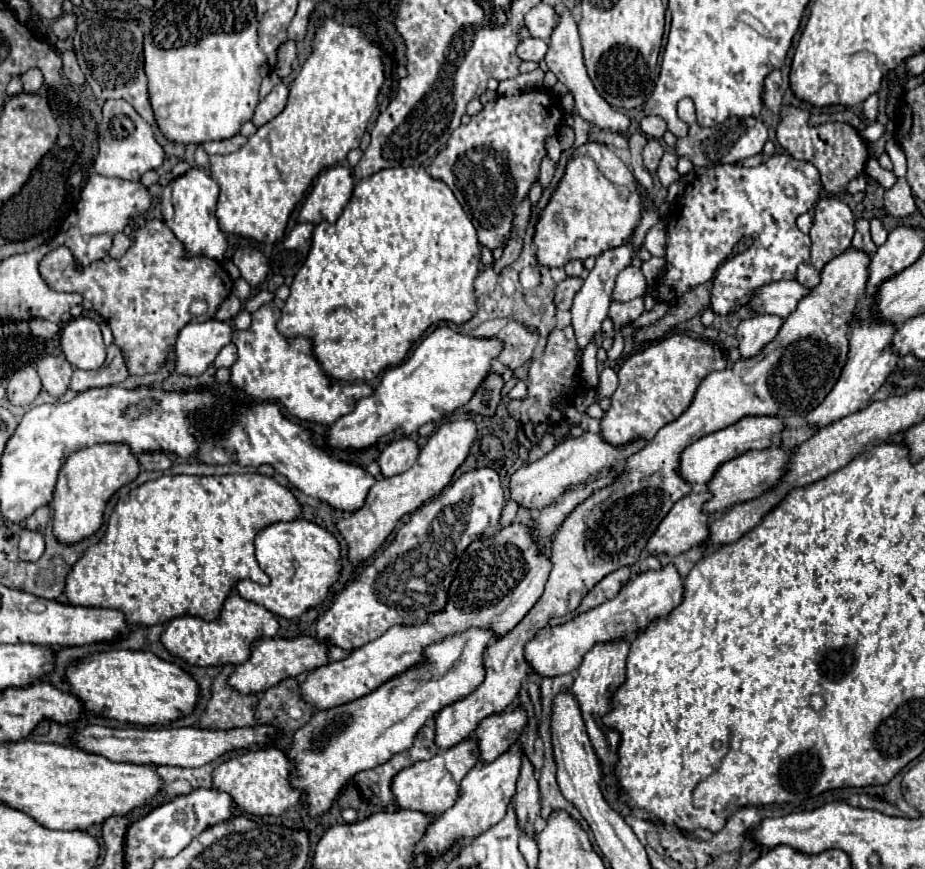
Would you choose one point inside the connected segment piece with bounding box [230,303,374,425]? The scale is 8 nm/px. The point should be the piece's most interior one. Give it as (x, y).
(270, 368)

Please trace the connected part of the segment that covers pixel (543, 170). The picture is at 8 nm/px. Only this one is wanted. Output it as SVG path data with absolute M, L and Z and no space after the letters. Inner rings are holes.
M544 155L542 163L540 163L540 183L542 183L542 187L548 187L552 175L554 175L554 161L548 155Z

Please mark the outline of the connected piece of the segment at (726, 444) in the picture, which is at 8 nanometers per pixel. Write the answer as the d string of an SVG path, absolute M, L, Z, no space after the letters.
M748 415L748 417L742 417L734 425L724 427L720 431L714 431L710 435L704 435L702 439L694 441L692 445L688 445L682 451L680 475L688 483L706 485L712 479L712 475L716 473L716 469L724 461L730 461L730 459L734 459L740 453L746 453L750 449L768 449L772 445L774 437L782 433L782 429L784 429L784 419L782 417L774 417L774 415Z

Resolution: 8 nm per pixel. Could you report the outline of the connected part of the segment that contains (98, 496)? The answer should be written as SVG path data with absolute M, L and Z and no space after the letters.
M118 443L92 445L70 455L58 475L58 483L52 499L52 507L54 507L52 531L58 543L74 545L82 539L92 537L104 523L104 509L108 499L122 485L134 481L138 471L140 471L140 465L136 455L130 453L126 445L118 445Z

